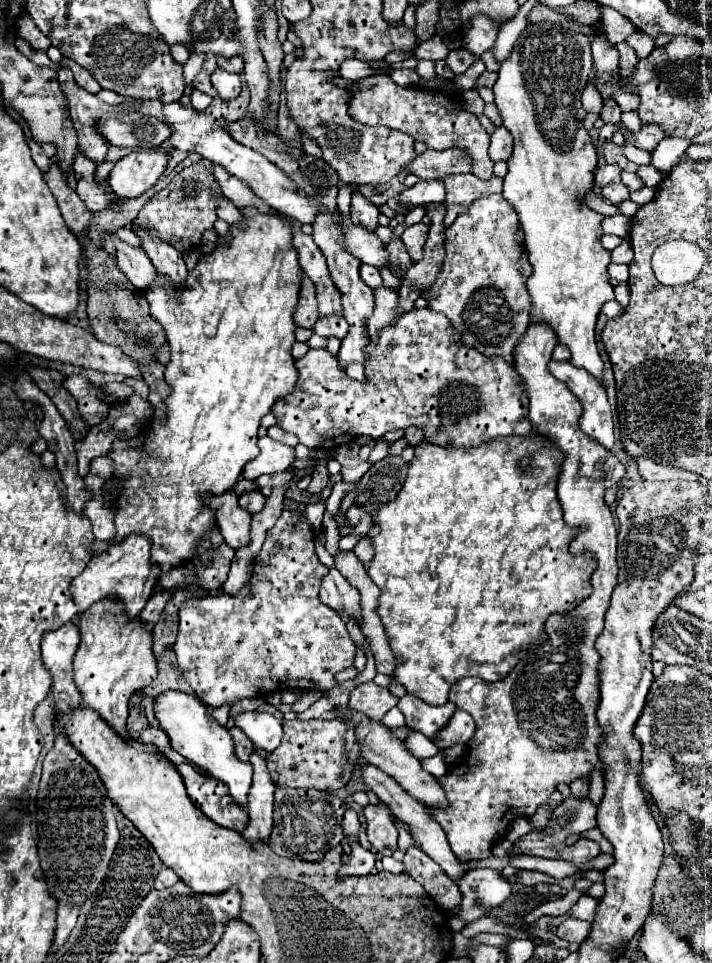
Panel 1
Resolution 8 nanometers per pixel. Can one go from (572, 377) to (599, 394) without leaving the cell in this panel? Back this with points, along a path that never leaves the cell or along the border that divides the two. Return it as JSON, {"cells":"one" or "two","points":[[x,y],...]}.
{"cells":"one","points":[[586,385]]}

